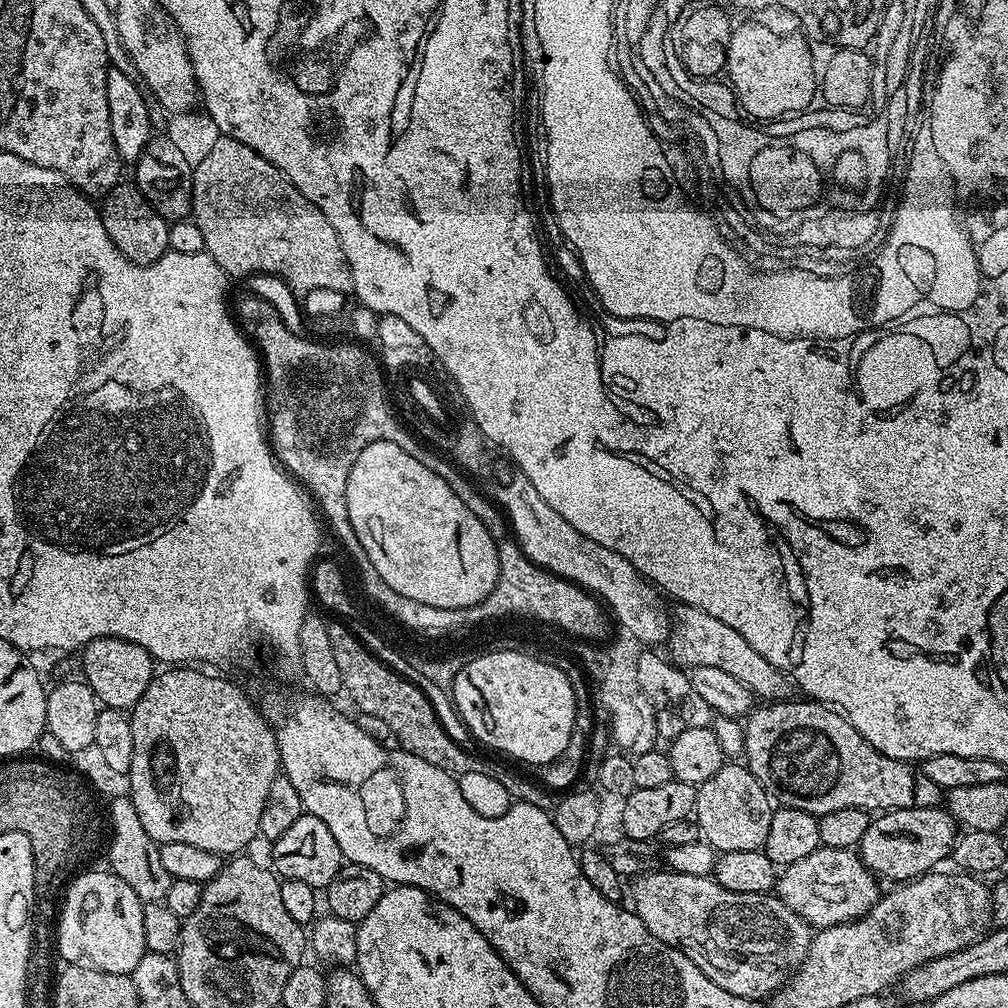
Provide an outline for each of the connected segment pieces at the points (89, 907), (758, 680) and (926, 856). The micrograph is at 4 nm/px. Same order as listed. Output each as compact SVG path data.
M81 871L67 885L69 888L64 896L64 908L62 904L58 912L58 931L54 936L55 947L59 955L61 952L62 955L68 956L66 958L68 964L86 964L89 968L97 968L106 974L127 976L134 970L134 966L138 966L138 962L144 957L146 951L144 946L146 934L142 934L142 910L145 903L113 871L88 871Z
M677 603L675 607L676 617L671 617L666 641L671 663L684 670L698 667L724 670L764 702L783 702L793 695L794 685L788 675L766 662L766 658L762 658L762 654L758 654L758 650L754 650L754 646L750 646L750 642L746 642L738 630L726 626L718 618L710 618L710 614L702 610L691 608L689 604Z
M943 807L938 808L895 808L892 812L881 812L869 823L866 834L862 834L858 845L860 861L869 868L872 875L892 882L907 882L925 875L952 855L952 847L958 839L958 825Z

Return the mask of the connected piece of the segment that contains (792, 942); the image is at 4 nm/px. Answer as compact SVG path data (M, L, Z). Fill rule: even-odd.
M649 871L635 881L634 911L654 938L686 954L722 990L763 1001L763 996L771 997L786 984L808 957L813 929L780 901L779 895L738 894L723 888L712 876L663 871Z

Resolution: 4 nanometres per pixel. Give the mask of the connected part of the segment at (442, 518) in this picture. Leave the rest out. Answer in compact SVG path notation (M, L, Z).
M376 440L364 448L344 485L350 526L358 534L362 550L374 562L374 570L378 570L390 590L426 606L451 610L475 609L494 590L500 573L498 541L442 478L409 456L402 446L394 446L389 440Z

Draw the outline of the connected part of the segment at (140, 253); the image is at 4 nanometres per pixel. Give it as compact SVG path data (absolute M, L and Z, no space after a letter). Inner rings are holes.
M121 182L108 191L99 205L102 226L106 226L106 234L110 234L110 242L125 256L132 264L140 268L158 262L170 251L168 247L169 221L164 220L150 206L150 202L137 188L135 183Z

